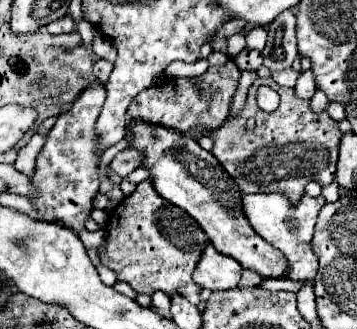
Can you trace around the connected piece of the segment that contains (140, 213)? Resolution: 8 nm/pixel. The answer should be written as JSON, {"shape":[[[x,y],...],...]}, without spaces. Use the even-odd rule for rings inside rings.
{"shape":[[[144,180],[134,194],[126,196],[108,214],[106,248],[100,260],[118,274],[118,280],[128,282],[136,294],[152,296],[156,290],[162,290],[168,296],[180,294],[198,306],[202,288],[192,280],[192,272],[204,244],[206,234],[202,228],[182,208],[164,200],[150,180]]]}

